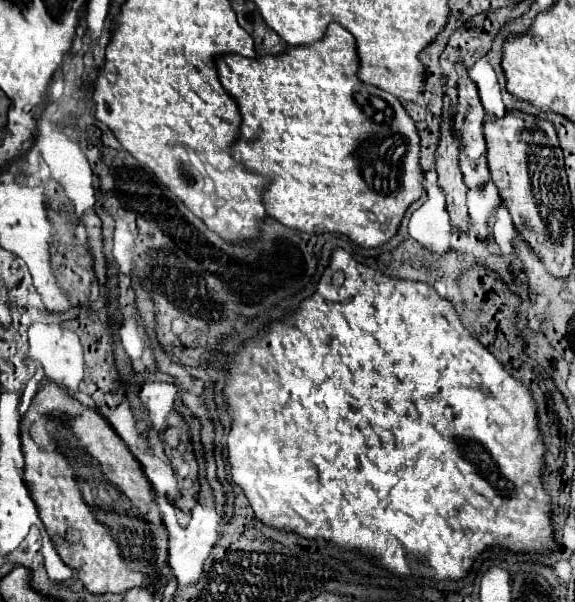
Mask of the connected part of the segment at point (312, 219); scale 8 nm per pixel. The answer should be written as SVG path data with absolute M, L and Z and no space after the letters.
M329 24L327 34L323 40L319 40L313 46L299 46L299 48L289 48L289 52L281 54L281 56L261 56L261 58L243 58L239 54L227 54L221 56L217 60L217 70L221 76L221 84L223 88L239 102L239 112L243 118L241 124L241 138L237 144L233 144L233 156L235 160L239 160L247 170L253 170L257 174L263 174L267 178L271 178L273 182L269 184L267 192L265 192L265 208L267 214L271 218L275 218L277 222L281 222L287 228L293 230L301 230L301 232L311 232L311 234L325 234L325 232L339 232L345 234L347 238L351 238L355 244L359 244L361 248L379 248L385 242L389 242L401 224L401 218L405 216L407 208L419 200L419 196L423 194L423 170L419 164L419 136L417 136L417 128L415 122L411 120L411 116L405 112L403 104L375 88L375 86L367 86L365 82L359 80L357 72L359 72L359 56L357 56L357 46L355 46L355 38L339 24Z

